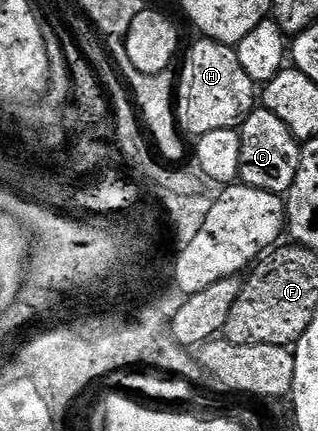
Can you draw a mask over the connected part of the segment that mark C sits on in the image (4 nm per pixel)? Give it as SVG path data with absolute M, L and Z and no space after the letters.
M259 106L250 112L240 128L240 165L238 179L250 187L285 196L296 181L300 169L302 147L300 140L267 107Z

